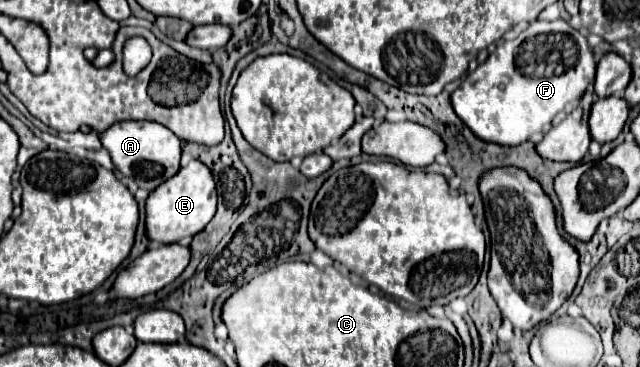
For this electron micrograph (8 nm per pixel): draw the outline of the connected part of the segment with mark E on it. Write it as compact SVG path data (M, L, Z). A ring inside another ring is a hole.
M190 160L176 176L160 184L146 200L146 236L160 244L176 244L206 228L216 212L216 182L212 172L198 160Z

